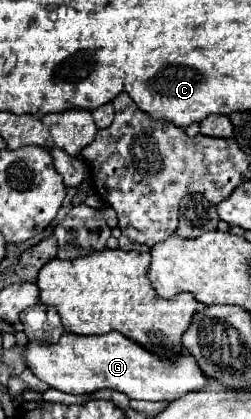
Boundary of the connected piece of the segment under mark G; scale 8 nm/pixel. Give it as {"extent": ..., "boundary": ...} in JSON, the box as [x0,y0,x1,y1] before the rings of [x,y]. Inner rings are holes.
{"extent":[24,332,208,400],"boundary":[[[64,332],[56,344],[44,344],[38,340],[28,340],[24,348],[24,364],[34,376],[44,380],[50,388],[68,394],[92,394],[96,390],[118,390],[132,400],[176,400],[192,390],[202,390],[208,380],[194,358],[178,356],[178,360],[158,360],[140,344],[130,342],[120,332],[110,332],[102,336],[78,336]]]}

